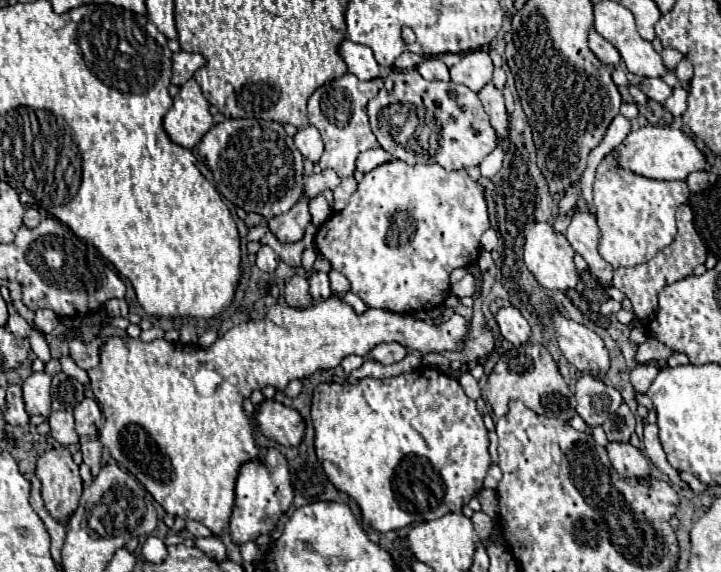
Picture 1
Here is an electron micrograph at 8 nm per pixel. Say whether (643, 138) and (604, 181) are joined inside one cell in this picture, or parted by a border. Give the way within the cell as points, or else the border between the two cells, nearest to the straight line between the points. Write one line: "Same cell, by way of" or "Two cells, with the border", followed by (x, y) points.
Two cells, with the border (614, 151), (616, 153), (614, 161), (616, 167), (631, 170), (633, 174), (652, 178), (653, 180), (686, 181)

